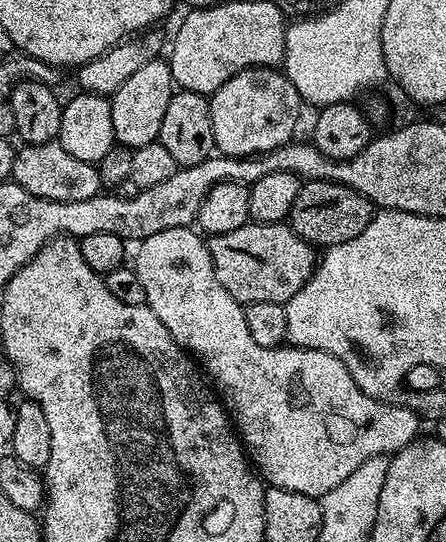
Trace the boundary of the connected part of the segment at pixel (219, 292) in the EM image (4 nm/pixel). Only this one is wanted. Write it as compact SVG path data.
M195 228L158 231L158 235L139 242L137 249L134 268L146 291L144 304L162 319L162 327L170 331L181 349L199 362L210 381L212 376L211 384L222 398L251 464L271 488L298 491L298 495L317 499L325 497L342 479L358 471L366 459L395 455L421 436L420 417L414 410L366 395L354 383L342 359L317 349L271 349L257 343L250 327L246 327L244 306L218 283L207 240Z

